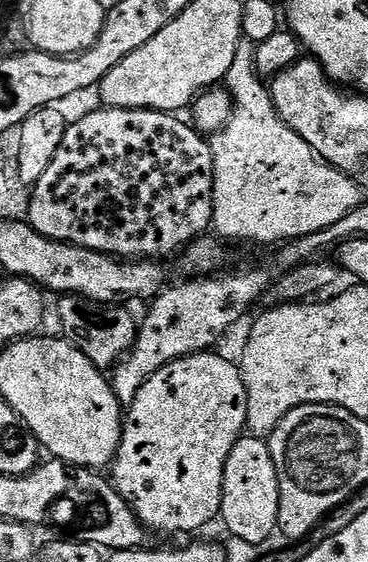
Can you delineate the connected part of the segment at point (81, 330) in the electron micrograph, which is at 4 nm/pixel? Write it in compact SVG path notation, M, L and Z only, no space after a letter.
M65 295L58 301L61 301L57 305L57 321L61 324L60 336L70 341L79 351L83 351L83 355L91 359L95 368L108 370L109 364L112 366L128 354L137 337L138 322L135 317L133 321L127 310L116 309L118 306L113 303L91 301L88 297L76 295Z

